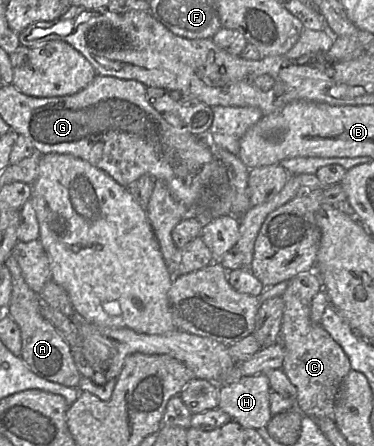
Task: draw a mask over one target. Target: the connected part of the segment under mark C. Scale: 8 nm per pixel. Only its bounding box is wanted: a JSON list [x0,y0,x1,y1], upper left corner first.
[280,272,351,420]

